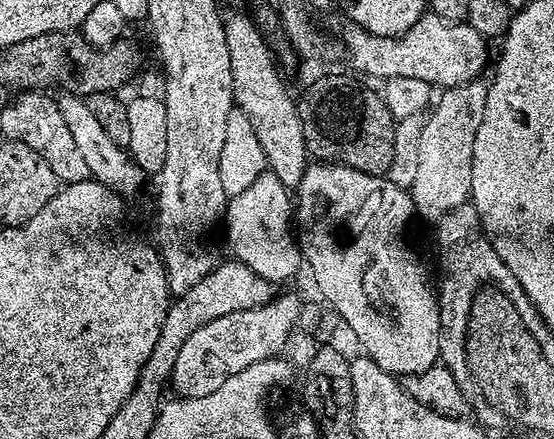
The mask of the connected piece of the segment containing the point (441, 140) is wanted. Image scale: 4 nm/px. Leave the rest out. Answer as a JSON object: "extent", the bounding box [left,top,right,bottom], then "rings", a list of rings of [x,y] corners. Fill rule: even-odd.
{"extent":[407,79,486,223],"rings":[[[478,79],[446,89],[440,94],[437,106],[436,101],[432,106],[433,114],[424,118],[423,131],[419,131],[415,183],[407,190],[418,218],[426,217],[430,223],[436,223],[447,211],[455,211],[455,207],[470,200],[471,159],[475,151],[475,131],[479,131],[479,123],[483,123],[486,88],[486,82]]]}

